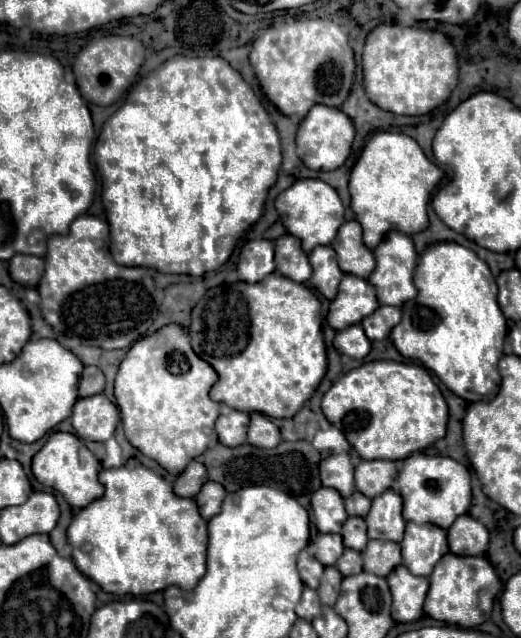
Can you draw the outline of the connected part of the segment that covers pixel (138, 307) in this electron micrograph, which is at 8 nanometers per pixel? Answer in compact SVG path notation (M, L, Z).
M89 214L75 218L67 234L51 234L45 256L45 274L37 290L41 296L41 314L53 326L55 332L79 338L83 344L89 346L113 350L113 348L129 348L137 338L145 336L147 328L157 318L157 302L151 270L139 266L129 268L115 264L109 254L107 234L109 224Z

